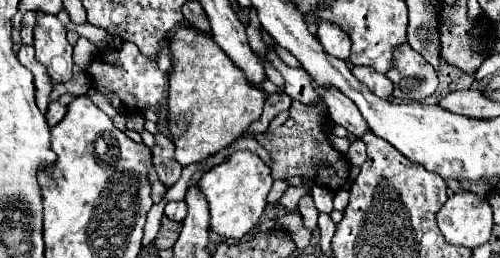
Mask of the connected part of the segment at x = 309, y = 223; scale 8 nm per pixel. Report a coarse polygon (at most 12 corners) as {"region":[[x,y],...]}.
{"region":[[311,195],[299,199],[299,213],[305,227],[317,227],[319,211]]}

